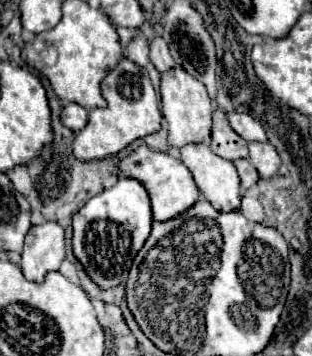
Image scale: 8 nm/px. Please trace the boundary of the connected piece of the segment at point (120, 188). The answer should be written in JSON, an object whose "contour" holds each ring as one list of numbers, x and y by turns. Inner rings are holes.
{"contour":[[121,176,119,182,93,196,73,218,73,250,79,262,87,268,93,282,101,288,113,288,127,282,135,254,143,248,151,232,151,200,143,182]]}

